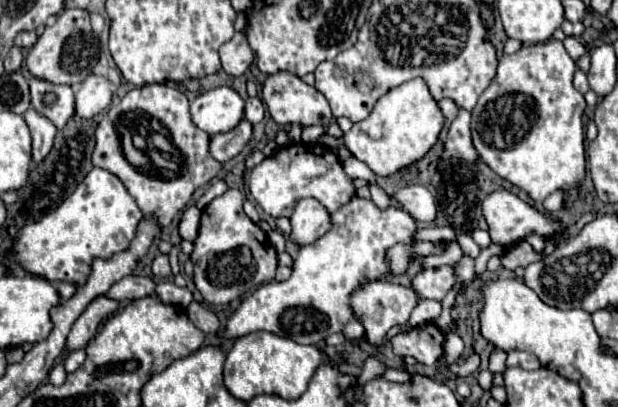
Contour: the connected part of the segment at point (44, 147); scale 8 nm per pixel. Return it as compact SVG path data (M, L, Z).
M29 109L23 119L29 125L31 131L31 139L33 139L33 161L41 163L49 151L53 149L53 139L55 139L55 125L51 125L51 121L47 121L45 117L39 117L39 113L35 113L33 109Z

